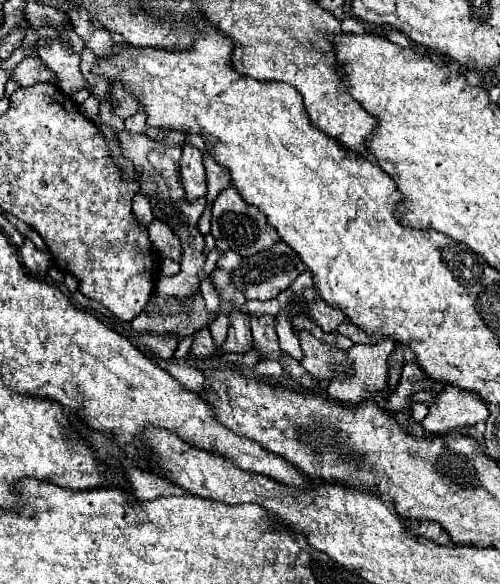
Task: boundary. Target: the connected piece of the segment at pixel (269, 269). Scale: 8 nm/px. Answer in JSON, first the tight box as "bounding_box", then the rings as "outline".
{"bounding_box":[231,242,305,300],"outline":[[[277,242],[269,254],[267,250],[251,256],[251,258],[243,258],[241,266],[237,270],[231,272],[231,282],[237,290],[241,290],[245,294],[247,300],[271,300],[275,298],[275,294],[283,292],[293,280],[297,274],[305,272],[305,264],[301,262],[301,258],[285,244],[285,242]]]}

